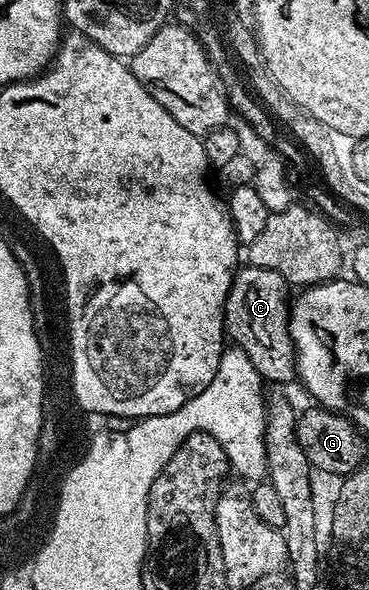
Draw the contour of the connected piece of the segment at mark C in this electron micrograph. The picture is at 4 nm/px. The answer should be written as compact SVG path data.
M246 264L233 275L233 285L225 298L225 331L228 340L251 359L255 371L269 383L294 380L297 355L289 337L290 298L285 298L287 283L275 271Z

